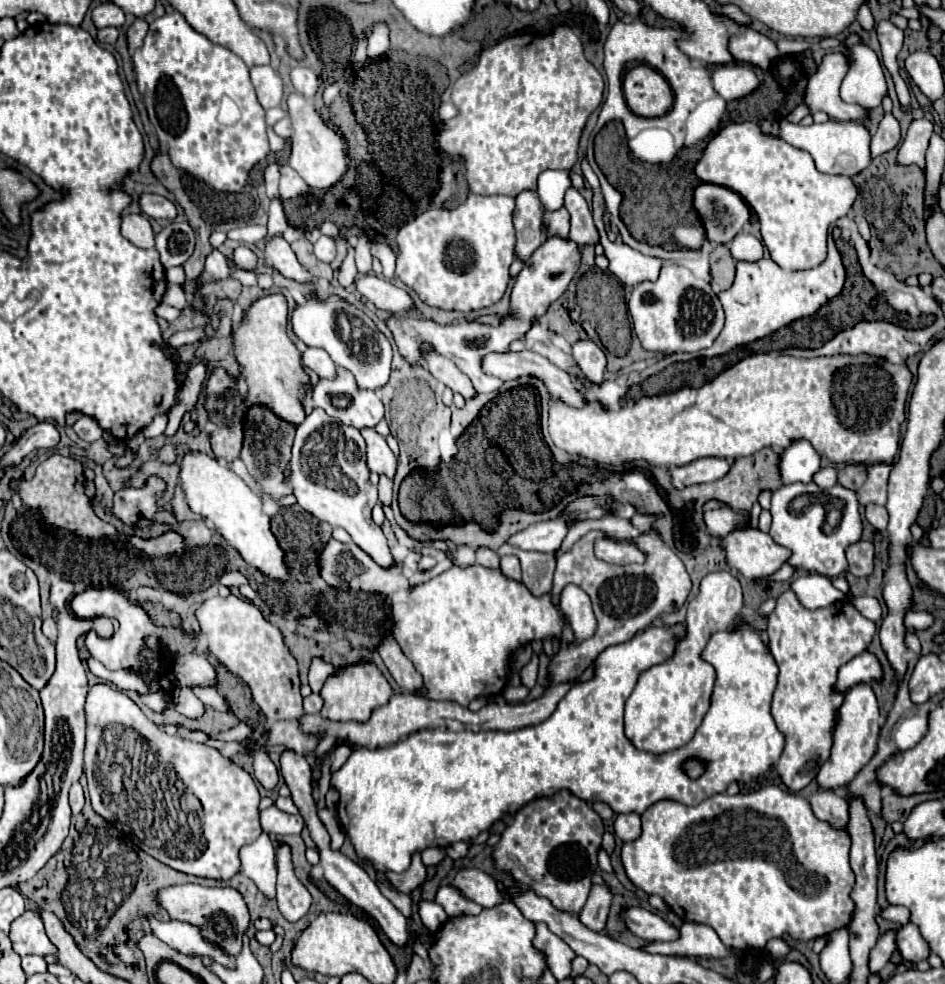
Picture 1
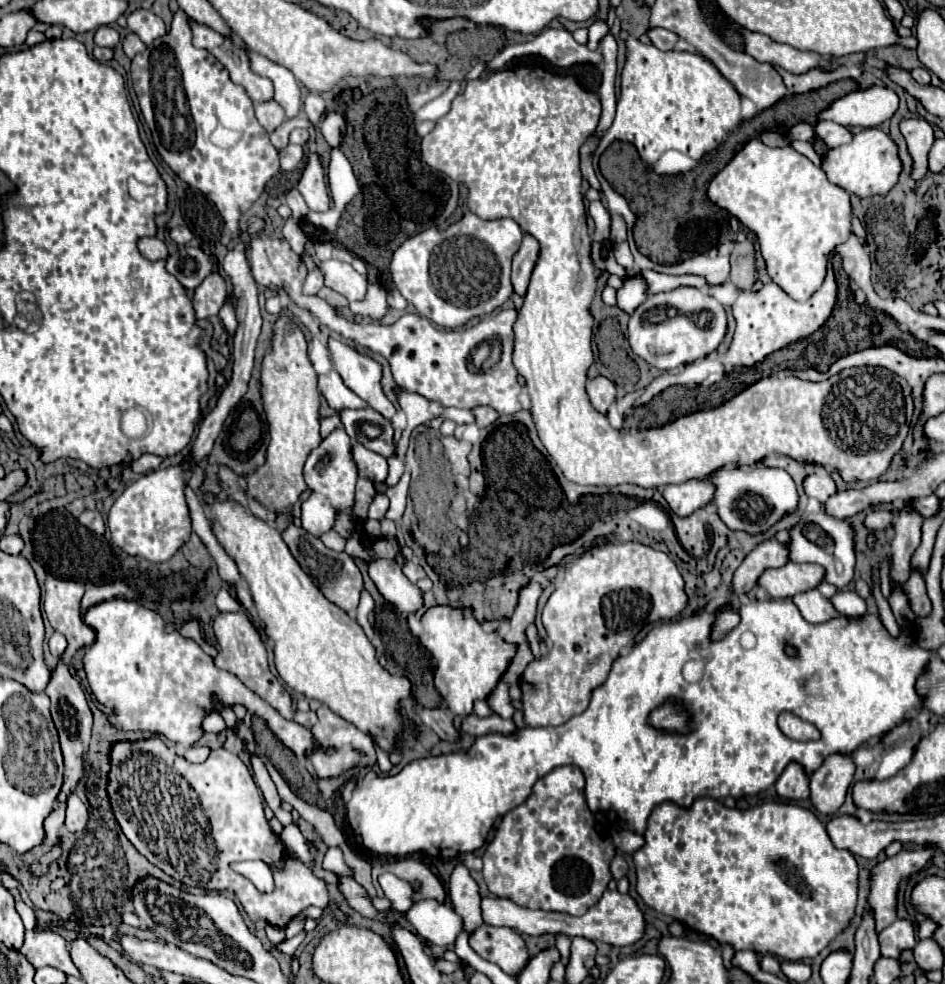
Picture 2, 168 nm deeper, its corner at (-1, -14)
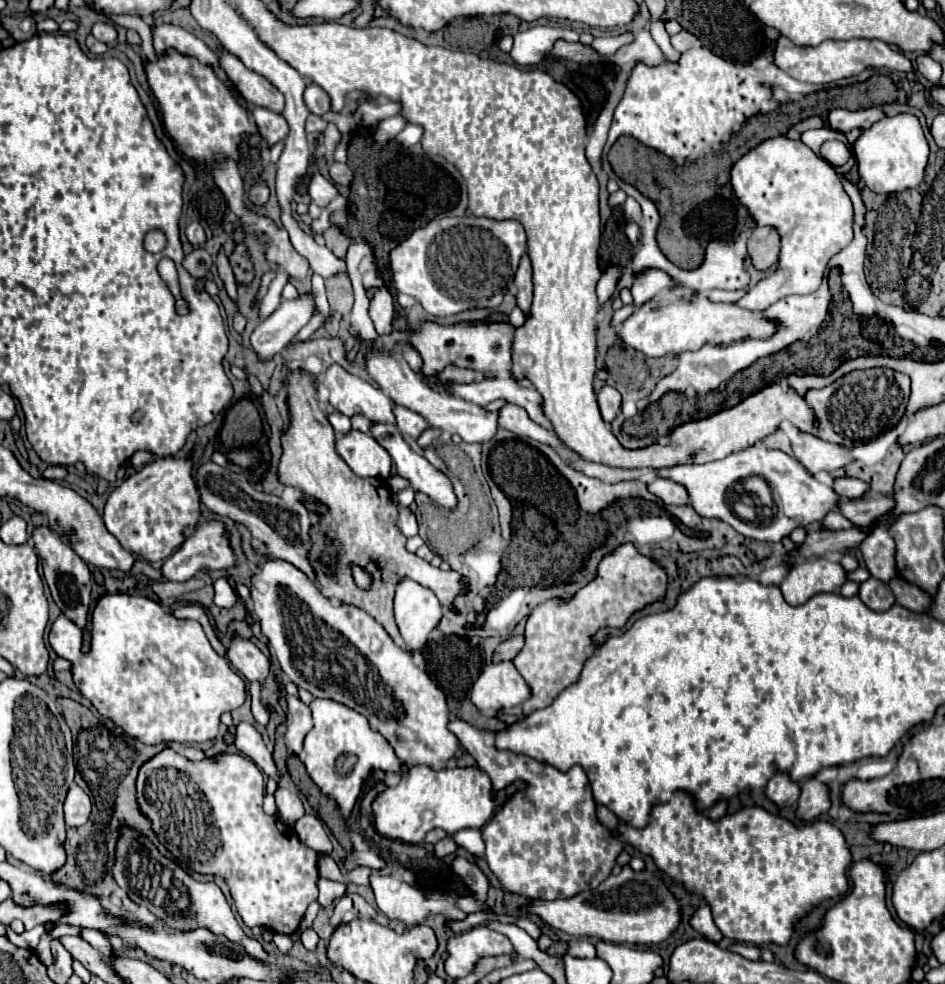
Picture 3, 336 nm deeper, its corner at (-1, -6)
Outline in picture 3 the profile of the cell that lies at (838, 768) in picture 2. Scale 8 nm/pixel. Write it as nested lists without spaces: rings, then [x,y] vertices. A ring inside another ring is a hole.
[[[815,776],[803,778],[801,782],[801,798],[799,798],[799,808],[797,816],[803,822],[811,822],[825,814],[831,808],[831,798],[829,798],[829,786],[817,780]]]

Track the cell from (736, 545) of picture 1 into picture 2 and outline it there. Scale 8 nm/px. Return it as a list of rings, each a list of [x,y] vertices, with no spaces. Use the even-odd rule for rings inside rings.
[[[789,562],[779,570],[765,570],[759,578],[759,586],[765,588],[771,598],[783,600],[795,594],[817,588],[825,580],[825,568],[819,564],[795,564]]]

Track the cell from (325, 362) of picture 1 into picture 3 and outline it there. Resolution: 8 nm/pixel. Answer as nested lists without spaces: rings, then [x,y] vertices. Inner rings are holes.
[[[339,366],[339,370],[339,374],[343,374],[339,380],[341,392],[333,390],[333,384],[329,384],[329,400],[333,408],[345,416],[363,414],[371,422],[395,424],[395,416],[391,412],[393,400],[389,396],[385,396],[379,388],[373,388],[363,378],[347,372],[343,366]]]

